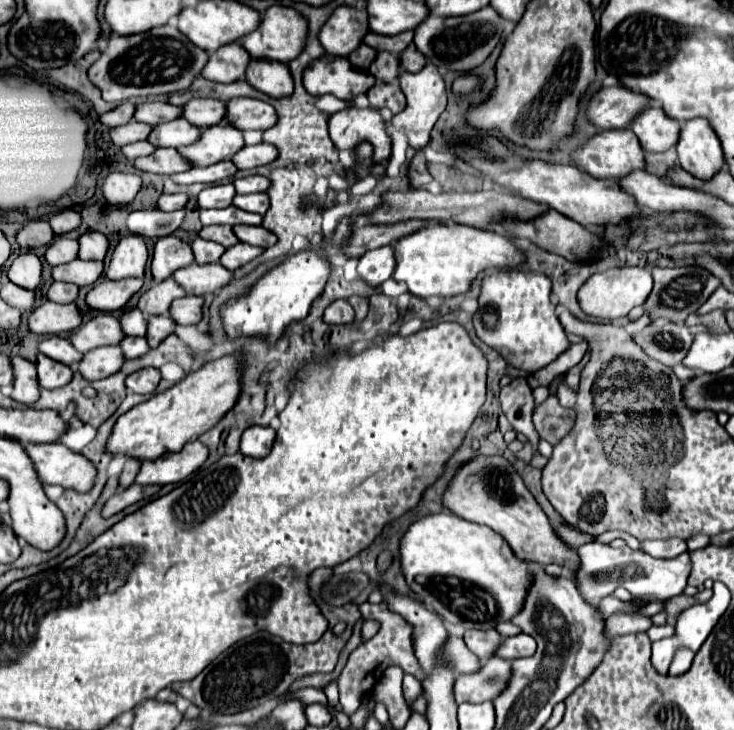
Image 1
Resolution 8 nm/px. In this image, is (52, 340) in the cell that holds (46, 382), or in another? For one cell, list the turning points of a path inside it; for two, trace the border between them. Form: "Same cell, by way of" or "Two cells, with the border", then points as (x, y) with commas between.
Two cells, with the border (39, 352), (59, 363), (72, 367), (72, 370), (75, 371)

